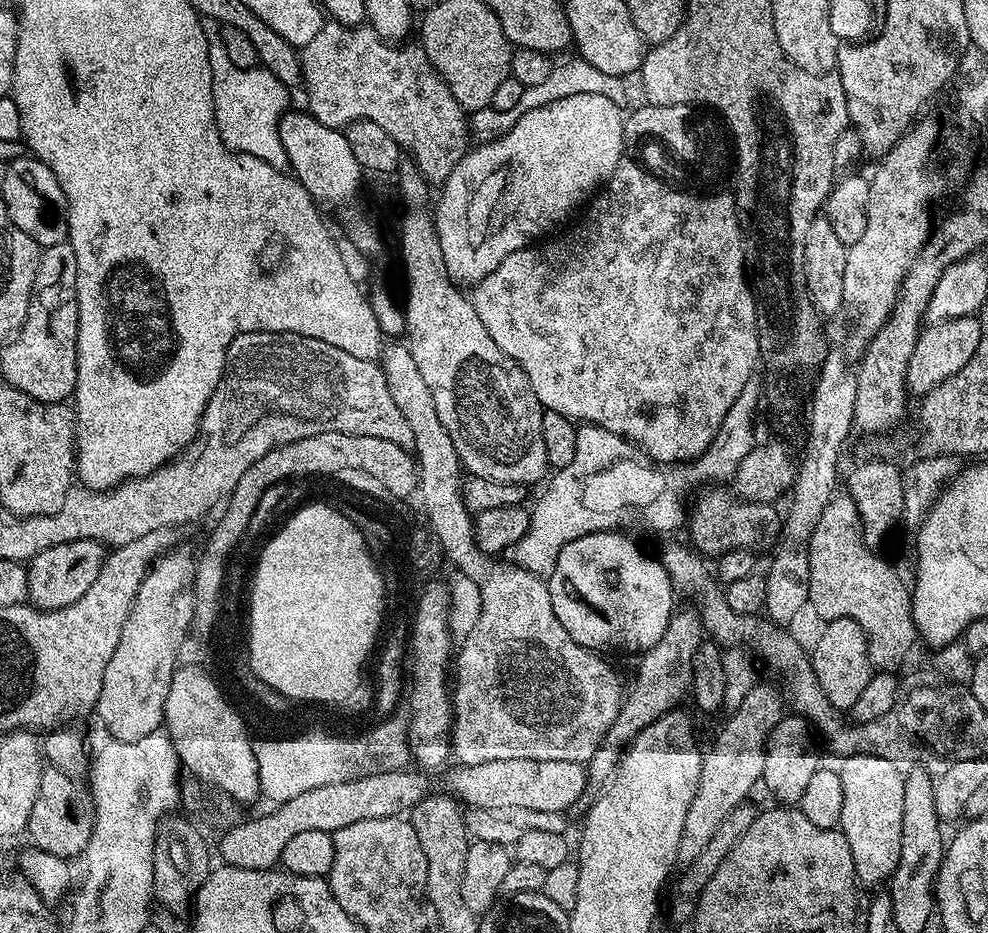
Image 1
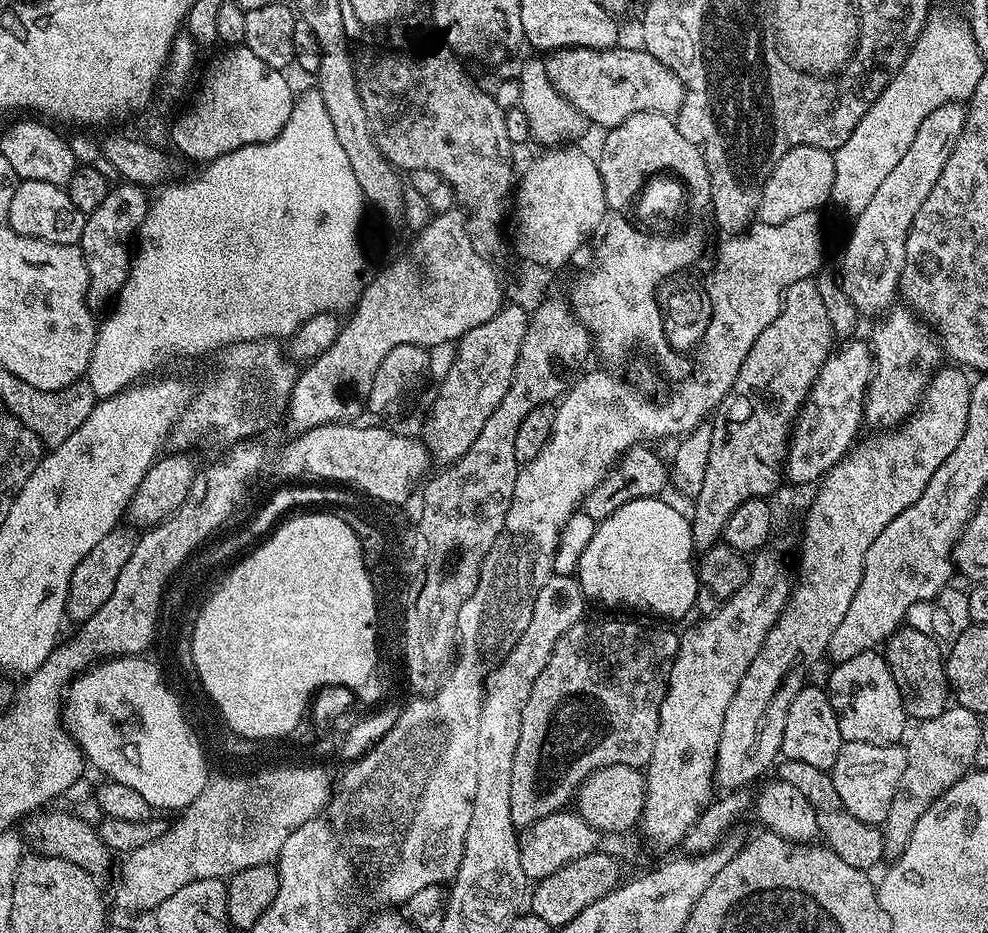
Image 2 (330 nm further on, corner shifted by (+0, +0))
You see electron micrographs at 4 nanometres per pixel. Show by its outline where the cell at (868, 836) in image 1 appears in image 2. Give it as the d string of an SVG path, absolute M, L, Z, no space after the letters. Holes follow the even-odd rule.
M845 742L840 746L840 753L830 769L834 790L842 798L846 810L862 822L880 826L889 813L890 802L898 788L898 782L906 765L905 749L900 744L874 746L870 742Z

